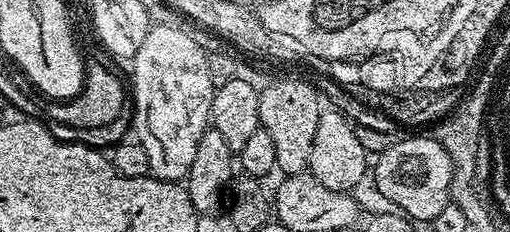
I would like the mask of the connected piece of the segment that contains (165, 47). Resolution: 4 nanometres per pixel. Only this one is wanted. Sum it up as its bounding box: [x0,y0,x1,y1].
[129,22,217,181]

